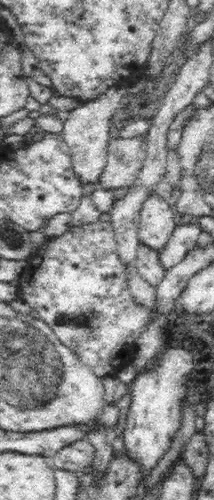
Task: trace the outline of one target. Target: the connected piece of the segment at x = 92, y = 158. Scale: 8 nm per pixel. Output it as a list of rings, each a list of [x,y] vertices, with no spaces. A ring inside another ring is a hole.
[[[112,87],[98,99],[87,101],[69,111],[68,119],[63,122],[61,135],[69,146],[73,171],[84,184],[97,182],[104,166],[106,166],[108,140],[110,140],[110,120],[112,120],[116,109],[120,107],[120,99],[127,93],[128,91],[124,88]]]

